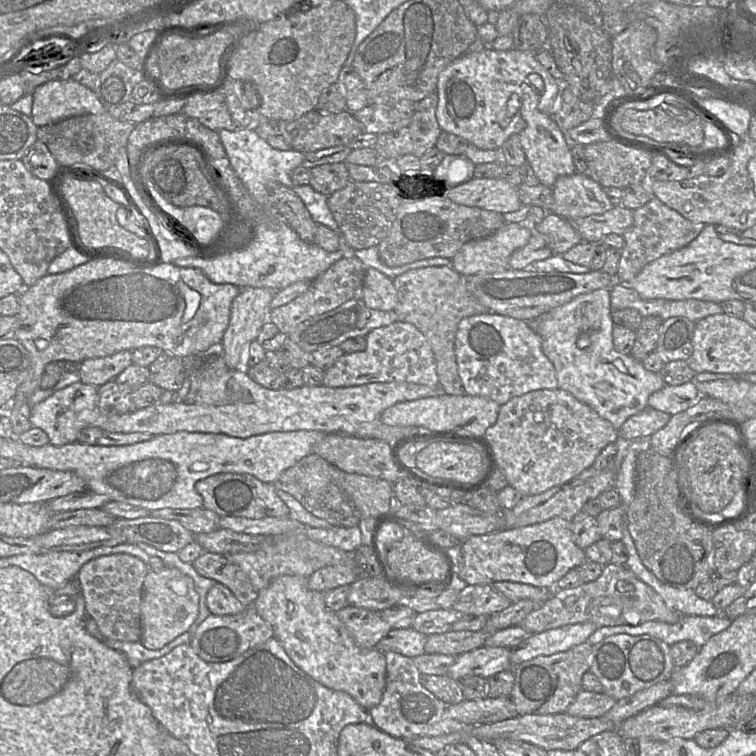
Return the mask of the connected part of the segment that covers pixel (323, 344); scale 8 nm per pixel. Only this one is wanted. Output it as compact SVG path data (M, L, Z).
M351 299L326 313L314 316L298 324L289 334L297 345L311 353L322 348L340 346L345 340L366 336L371 330L399 321L395 310L382 311L366 306L362 299Z

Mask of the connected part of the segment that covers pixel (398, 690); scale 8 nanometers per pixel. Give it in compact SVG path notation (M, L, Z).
M386 651L386 686L378 705L367 710L369 722L386 734L410 739L417 736L441 736L467 731L477 725L465 725L453 719L447 712L448 705L436 698L421 683L421 672L413 663L413 659Z

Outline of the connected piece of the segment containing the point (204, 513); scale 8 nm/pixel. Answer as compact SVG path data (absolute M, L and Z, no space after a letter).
M203 507L194 509L163 508L151 511L148 517L177 520L194 535L209 533L220 528L221 516Z

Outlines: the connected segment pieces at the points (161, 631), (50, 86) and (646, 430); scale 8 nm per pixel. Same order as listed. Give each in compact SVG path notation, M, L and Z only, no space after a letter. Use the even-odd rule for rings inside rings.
M164 566L155 571L149 569L144 579L143 595L141 602L142 635L140 642L149 650L159 650L172 642L179 635L187 632L193 625L199 614L199 595L195 589L191 577L180 570L170 566Z
M74 79L48 81L38 86L32 96L31 119L37 127L69 117L106 112L96 94Z
M647 406L640 413L629 417L621 426L619 436L631 442L646 441L655 432L663 428L671 415Z

